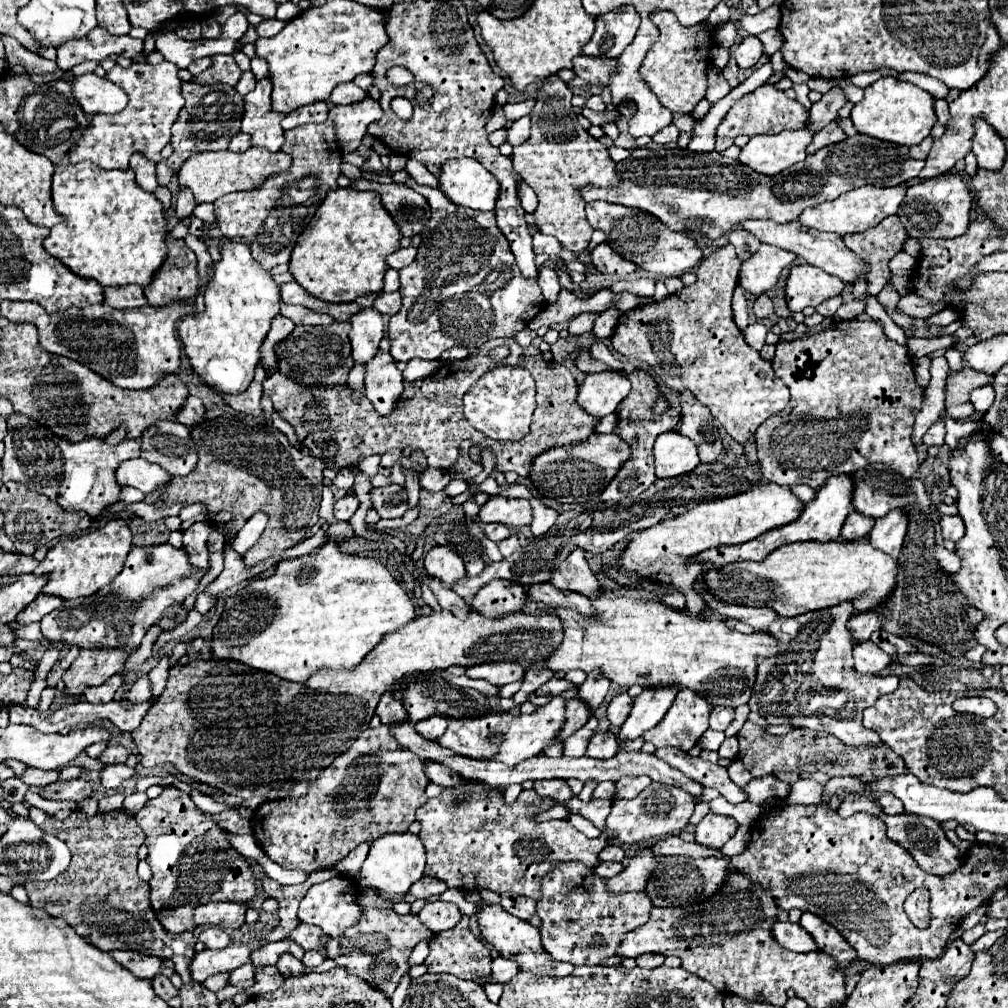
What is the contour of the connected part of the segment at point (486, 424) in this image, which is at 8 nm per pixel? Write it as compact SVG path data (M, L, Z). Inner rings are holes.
M497 366L485 372L463 398L467 422L493 440L521 440L529 434L535 412L535 382L521 366Z

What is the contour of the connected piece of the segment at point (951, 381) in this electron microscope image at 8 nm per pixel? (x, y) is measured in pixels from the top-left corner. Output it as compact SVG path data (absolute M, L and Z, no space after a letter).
M965 366L961 370L949 370L949 378L945 384L945 412L955 420L967 420L975 414L975 408L969 400L969 394L977 386L991 384L993 376L981 374L973 370L971 366Z

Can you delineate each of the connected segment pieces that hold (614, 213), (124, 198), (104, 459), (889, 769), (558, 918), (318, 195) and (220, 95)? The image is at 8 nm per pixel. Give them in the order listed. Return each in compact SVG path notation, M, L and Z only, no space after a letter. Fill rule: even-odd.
M589 202L585 210L589 224L595 230L603 230L607 234L607 244L617 254L635 262L639 268L651 274L657 274L661 278L673 278L681 276L687 270L693 270L701 262L703 252L697 248L695 240L689 238L685 232L669 230L659 218L653 218L653 214L609 202Z
M87 160L75 166L57 166L53 174L53 204L55 210L63 216L63 222L51 228L49 238L43 242L45 250L81 278L91 278L101 286L117 288L139 284L145 288L167 258L167 218L163 204L155 198L155 194L137 186L133 170L103 170Z
M11 414L7 418L7 436L5 436L5 456L3 466L3 484L9 480L25 484L29 490L45 494L55 500L63 510L69 512L87 512L93 520L111 504L119 502L121 486L115 480L117 466L125 460L139 456L137 440L121 440L119 446L109 446L101 438L87 438L77 444L69 444L63 438L51 434L49 428L39 426L27 416Z
M745 722L743 730L739 732L739 744L741 750L737 758L743 762L743 766L755 776L765 776L777 770L793 770L793 772L817 772L823 770L829 776L841 776L841 774L857 774L857 778L885 778L885 776L897 776L905 774L905 762L885 744L881 746L847 746L841 740L833 738L831 734L821 736L819 732L807 730L807 728L795 728L789 734L777 738L769 736L763 728L759 728L753 722ZM821 762L821 766L819 766Z
M569 862L569 864L555 866L555 870L549 876L545 876L541 892L543 892L543 898L537 902L537 914L543 920L543 928L541 928L543 948L555 960L571 962L573 966L599 964L601 960L613 956L617 946L621 944L623 936L627 932L635 930L637 926L645 924L649 920L649 912L653 908L651 900L647 898L645 892L629 892L629 894L617 894L617 896L609 894L605 890L605 880L593 876L593 872L589 872L589 868L583 866L581 862Z
M329 120L287 130L281 150L287 150L287 154L293 158L287 172L267 178L265 184L251 192L225 194L215 202L217 226L221 234L225 238L245 238L253 258L265 270L289 262L299 234L309 224L327 192L337 188L335 180L341 174L341 150L335 140L333 122Z
M193 82L181 84L181 94L185 98L185 106L181 108L181 114L177 122L173 124L173 154L167 160L161 160L157 164L157 180L161 186L167 186L175 172L181 168L181 164L195 152L203 150L227 150L231 138L239 132L241 116L243 116L243 98L239 92L229 84L213 84L213 86L197 86Z

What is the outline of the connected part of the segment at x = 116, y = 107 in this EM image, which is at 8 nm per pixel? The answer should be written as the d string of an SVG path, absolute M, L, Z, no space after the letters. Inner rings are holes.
M95 74L77 76L71 82L71 90L85 114L117 114L127 106L129 100L119 86Z

